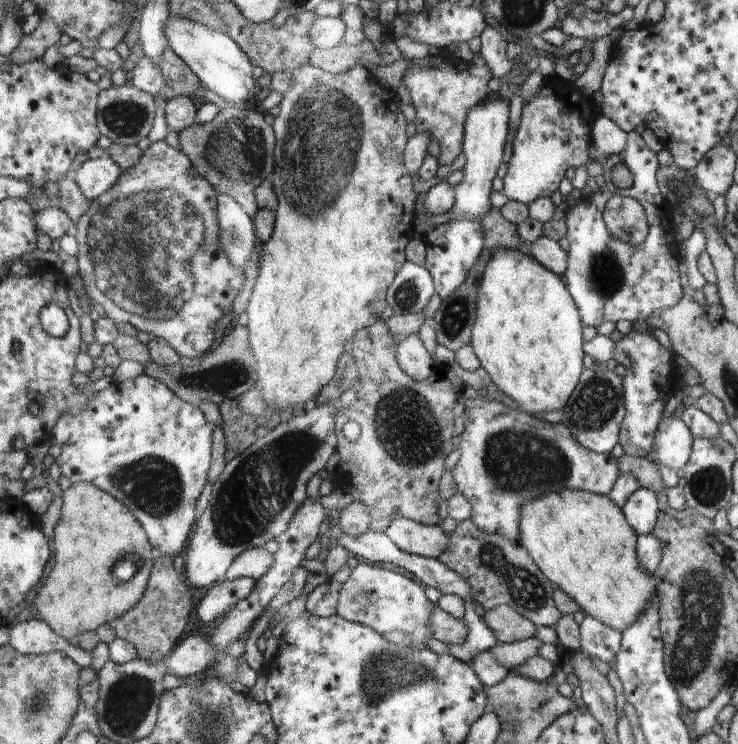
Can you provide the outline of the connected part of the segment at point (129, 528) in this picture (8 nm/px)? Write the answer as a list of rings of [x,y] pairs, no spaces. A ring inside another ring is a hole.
[[[72,484],[63,494],[63,502],[61,519],[55,528],[54,546],[57,562],[46,584],[39,590],[33,608],[35,614],[48,621],[60,636],[72,640],[76,636],[96,632],[100,626],[114,622],[136,607],[150,586],[156,560],[152,554],[155,546],[150,542],[145,525],[122,500],[102,490],[98,484]]]

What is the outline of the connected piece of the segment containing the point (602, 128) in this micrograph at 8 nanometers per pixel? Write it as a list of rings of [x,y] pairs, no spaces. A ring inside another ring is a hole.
[[[599,116],[594,120],[594,144],[602,157],[620,154],[626,148],[628,133],[620,130],[610,118]]]

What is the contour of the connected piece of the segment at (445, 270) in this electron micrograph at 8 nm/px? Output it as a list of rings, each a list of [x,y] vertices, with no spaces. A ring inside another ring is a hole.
[[[450,219],[437,225],[424,238],[426,242],[424,267],[432,273],[433,283],[436,285],[436,292],[444,300],[454,290],[462,286],[466,281],[466,274],[478,260],[482,248],[484,248],[484,234],[482,234],[482,220]]]

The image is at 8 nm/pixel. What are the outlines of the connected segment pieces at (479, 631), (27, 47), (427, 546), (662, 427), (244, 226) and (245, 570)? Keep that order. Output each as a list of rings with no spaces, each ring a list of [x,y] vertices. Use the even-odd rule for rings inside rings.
[[[471,598],[464,600],[464,623],[468,628],[468,634],[463,644],[446,644],[449,653],[462,660],[464,663],[472,663],[478,652],[489,650],[496,646],[497,640],[494,632],[488,628],[483,617],[479,616],[474,608]]]
[[[44,15],[40,28],[32,34],[26,34],[22,38],[22,46],[14,50],[14,54],[10,54],[10,59],[15,64],[26,64],[26,62],[34,62],[46,56],[46,52],[52,46],[60,45],[63,30],[50,18]]]
[[[404,518],[391,520],[385,533],[400,550],[435,559],[448,548],[450,538],[441,525],[420,524]]]
[[[673,415],[662,418],[658,424],[658,436],[654,440],[656,455],[651,454],[658,466],[666,466],[681,473],[692,452],[694,434],[682,419]]]
[[[219,194],[219,196],[222,248],[230,256],[230,264],[234,268],[242,268],[244,272],[248,254],[252,252],[252,246],[257,242],[252,218],[230,194]]]
[[[262,547],[245,550],[230,564],[230,570],[226,574],[225,580],[230,581],[240,577],[250,577],[257,581],[270,570],[273,560],[273,554]]]

